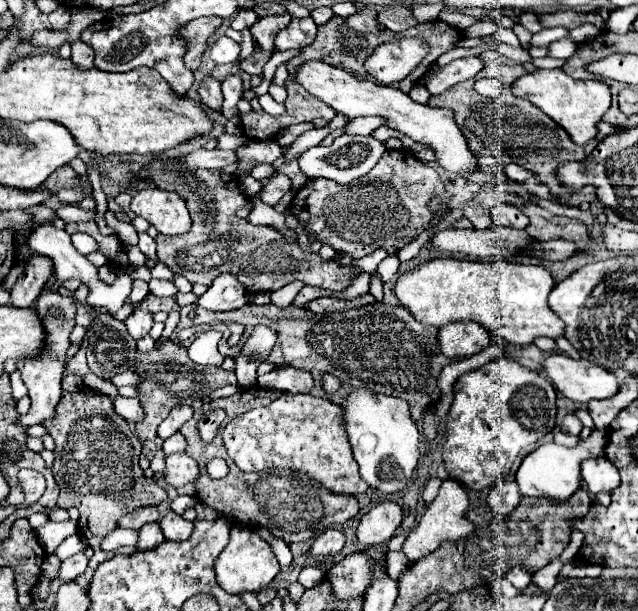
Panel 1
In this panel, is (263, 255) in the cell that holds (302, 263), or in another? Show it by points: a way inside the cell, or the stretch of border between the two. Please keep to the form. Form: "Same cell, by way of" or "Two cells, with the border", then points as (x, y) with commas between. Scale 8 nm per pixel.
Same cell, by way of (279, 256)

